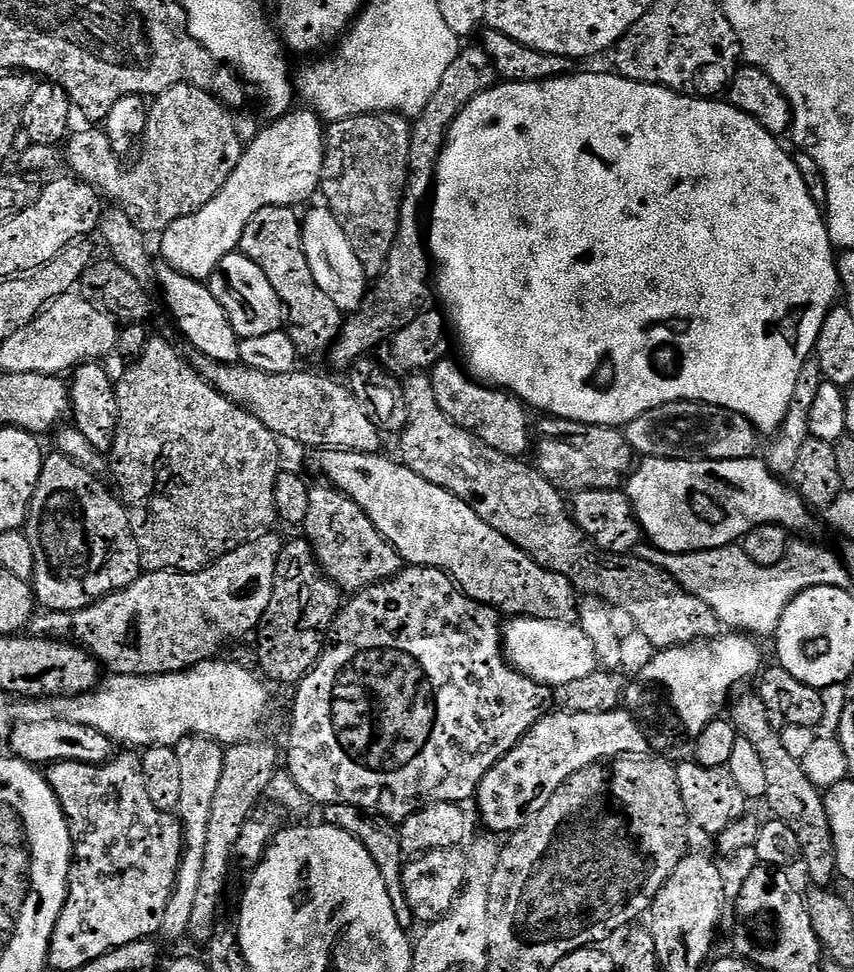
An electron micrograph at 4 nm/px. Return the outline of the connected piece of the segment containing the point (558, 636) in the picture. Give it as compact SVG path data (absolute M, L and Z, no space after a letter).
M533 616L512 618L503 625L502 647L509 664L528 676L535 684L555 690L566 682L586 678L586 674L597 671L596 651L580 629L579 623L566 620L536 620Z

